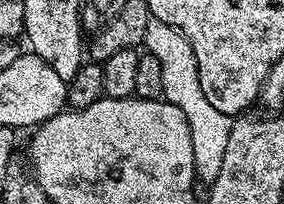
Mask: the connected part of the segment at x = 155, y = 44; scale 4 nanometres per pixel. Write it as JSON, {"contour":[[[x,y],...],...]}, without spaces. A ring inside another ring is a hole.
{"contour":[[[150,18],[143,47],[148,54],[159,57],[159,65],[163,65],[164,102],[183,109],[183,117],[187,117],[187,129],[191,129],[191,145],[195,149],[197,179],[212,181],[219,177],[219,168],[223,166],[223,152],[227,149],[227,137],[231,137],[233,119],[227,113],[219,113],[219,109],[207,105],[207,97],[203,97],[203,89],[199,89],[195,53],[191,53],[191,45],[174,27]]]}

